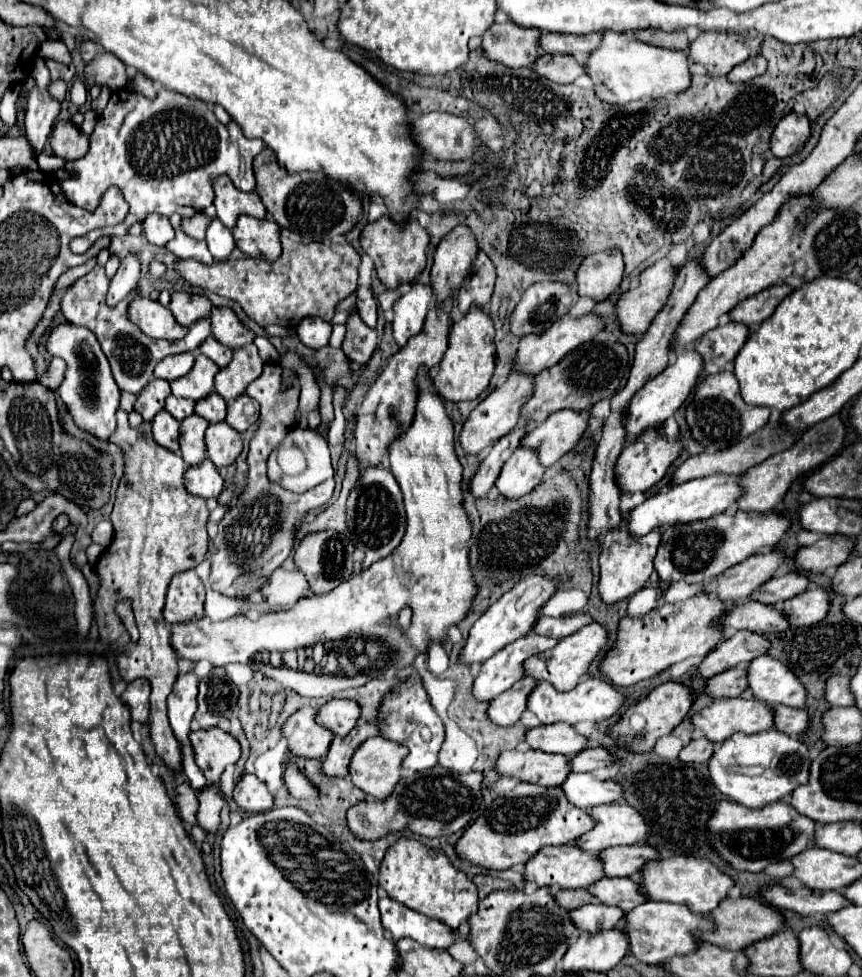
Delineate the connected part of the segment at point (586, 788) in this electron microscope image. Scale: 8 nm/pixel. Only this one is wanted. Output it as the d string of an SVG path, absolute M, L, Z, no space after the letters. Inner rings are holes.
M570 773L562 783L568 801L580 809L592 809L596 805L614 803L624 797L624 789L620 783L612 779L598 779L592 773Z

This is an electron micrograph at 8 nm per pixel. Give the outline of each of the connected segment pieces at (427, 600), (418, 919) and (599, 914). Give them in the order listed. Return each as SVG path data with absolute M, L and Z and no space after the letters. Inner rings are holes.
M420 375L420 399L416 405L416 419L412 421L412 427L408 429L408 435L400 439L400 443L394 443L390 447L390 465L396 481L400 483L400 489L404 493L404 507L406 507L406 533L402 543L392 551L392 555L372 563L368 569L360 571L358 575L350 577L350 581L344 581L336 589L332 589L326 595L312 595L308 599L300 599L292 609L288 611L276 611L276 613L264 613L256 621L236 615L224 621L210 621L206 615L200 619L192 619L186 623L174 623L170 625L170 643L172 649L180 659L188 661L210 661L214 667L228 665L228 663L244 663L250 665L254 671L262 671L274 681L282 683L284 687L290 687L302 697L330 697L336 691L346 689L344 685L330 685L328 679L318 681L318 685L308 685L308 677L292 679L292 671L286 667L272 667L268 665L270 653L284 653L284 651L296 651L304 647L312 647L318 641L338 641L344 637L366 637L366 639L378 639L384 647L394 651L394 667L396 671L410 669L414 659L420 653L426 653L432 641L446 643L446 631L452 625L458 625L466 619L472 601L478 593L478 587L472 579L470 563L468 563L468 547L466 543L472 537L472 523L462 507L464 493L462 493L462 463L456 457L454 451L454 427L452 421L446 415L444 403L436 393L430 393L430 377ZM412 607L412 623L406 633L402 633L394 623L392 617L400 613L400 609Z
M386 897L380 899L380 913L382 913L382 925L392 933L394 941L402 937L410 937L424 947L432 949L448 949L458 939L468 939L458 929L444 925L442 921L428 919L426 915L420 915L418 911L408 909L406 905Z
M590 903L570 911L570 915L572 915L572 921L578 925L578 929L596 931L604 927L616 927L624 917L624 911L620 911L620 907L614 907L614 905Z

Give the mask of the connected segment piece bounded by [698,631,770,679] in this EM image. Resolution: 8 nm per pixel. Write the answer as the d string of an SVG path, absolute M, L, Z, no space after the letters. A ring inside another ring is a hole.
M736 631L732 637L724 639L710 655L704 657L698 671L702 677L714 677L736 665L746 665L758 655L766 655L770 641L762 633Z

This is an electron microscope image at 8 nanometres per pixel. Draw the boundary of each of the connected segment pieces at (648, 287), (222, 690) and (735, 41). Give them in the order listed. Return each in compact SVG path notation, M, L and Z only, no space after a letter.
M668 259L656 261L640 275L640 285L618 301L618 319L626 333L646 333L654 317L666 305L676 281L676 267Z
M214 669L200 679L198 711L194 719L200 729L212 729L222 719L228 719L238 701L238 687L226 677L222 669Z
M700 33L690 43L690 61L706 67L710 77L728 75L738 63L756 55L762 45L758 35L716 35Z

